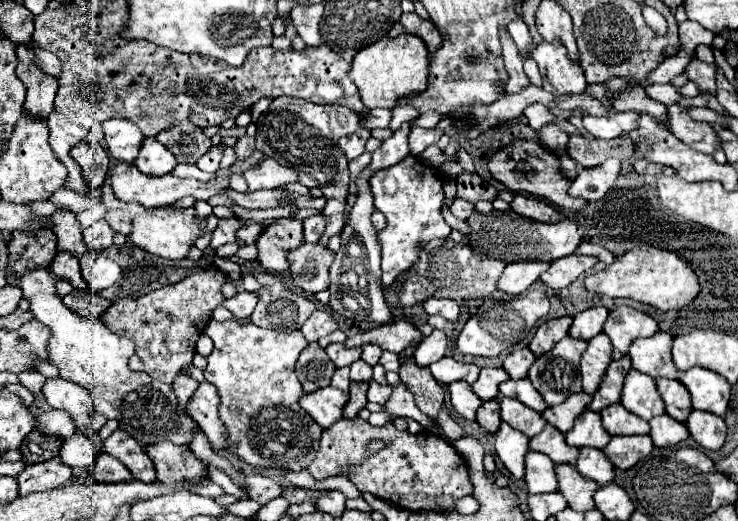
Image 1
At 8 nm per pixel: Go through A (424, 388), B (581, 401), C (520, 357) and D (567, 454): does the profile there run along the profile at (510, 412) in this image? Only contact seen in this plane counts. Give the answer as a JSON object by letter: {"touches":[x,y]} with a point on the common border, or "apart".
{"A":"apart","B":{"touches":[543,418]},"C":"apart","D":{"touches":[539,432]}}

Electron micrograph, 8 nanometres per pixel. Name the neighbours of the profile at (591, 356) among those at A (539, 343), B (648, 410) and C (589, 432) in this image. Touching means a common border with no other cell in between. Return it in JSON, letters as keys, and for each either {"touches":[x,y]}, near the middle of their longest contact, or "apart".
{"A":"apart","B":"apart","C":"apart"}

